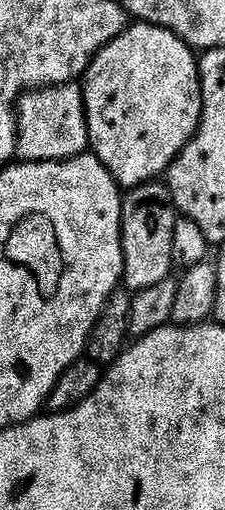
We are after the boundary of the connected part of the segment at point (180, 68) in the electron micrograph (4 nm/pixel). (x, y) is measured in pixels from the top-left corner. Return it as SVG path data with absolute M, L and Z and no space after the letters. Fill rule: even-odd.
M145 21L135 24L135 27L134 24L127 26L90 60L80 83L93 154L114 174L123 189L153 180L161 176L158 175L161 171L162 174L169 172L179 153L198 132L202 120L202 83L198 79L195 52L167 27Z

